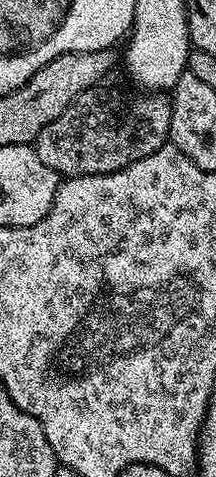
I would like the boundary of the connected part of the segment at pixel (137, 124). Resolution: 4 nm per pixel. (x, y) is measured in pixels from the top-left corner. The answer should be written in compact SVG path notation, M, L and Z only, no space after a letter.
M94 87L81 93L70 103L43 131L39 131L35 148L39 159L51 167L62 178L86 177L100 173L114 173L163 147L169 141L169 128L171 127L171 101L161 91L133 91L128 97L117 89Z

